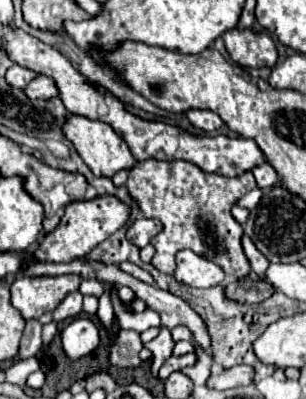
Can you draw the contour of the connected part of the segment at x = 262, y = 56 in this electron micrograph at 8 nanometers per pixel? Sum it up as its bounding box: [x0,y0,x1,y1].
[222,29,278,69]

